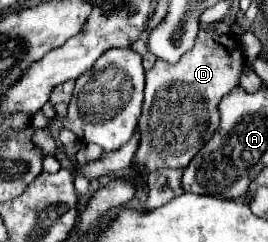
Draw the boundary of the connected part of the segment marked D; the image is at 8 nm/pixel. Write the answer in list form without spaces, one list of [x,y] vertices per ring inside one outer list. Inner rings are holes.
[[[202,28],[196,38],[196,46],[188,50],[176,64],[156,62],[152,70],[146,72],[146,88],[144,88],[144,106],[138,122],[140,146],[134,154],[132,166],[140,176],[148,176],[154,170],[162,168],[186,168],[188,162],[196,156],[202,144],[210,140],[212,132],[218,128],[218,104],[232,88],[240,84],[240,76],[244,72],[244,54],[236,38],[228,34],[220,34],[212,28]]]

